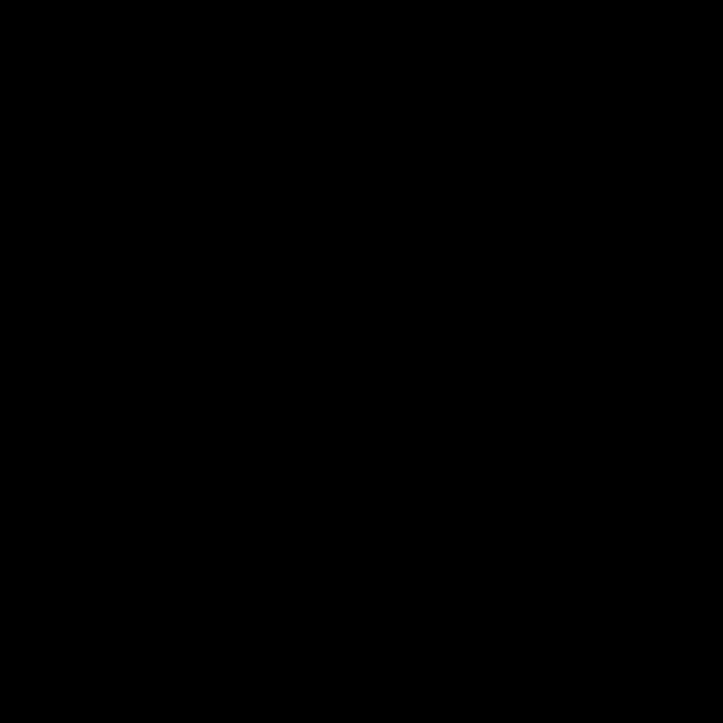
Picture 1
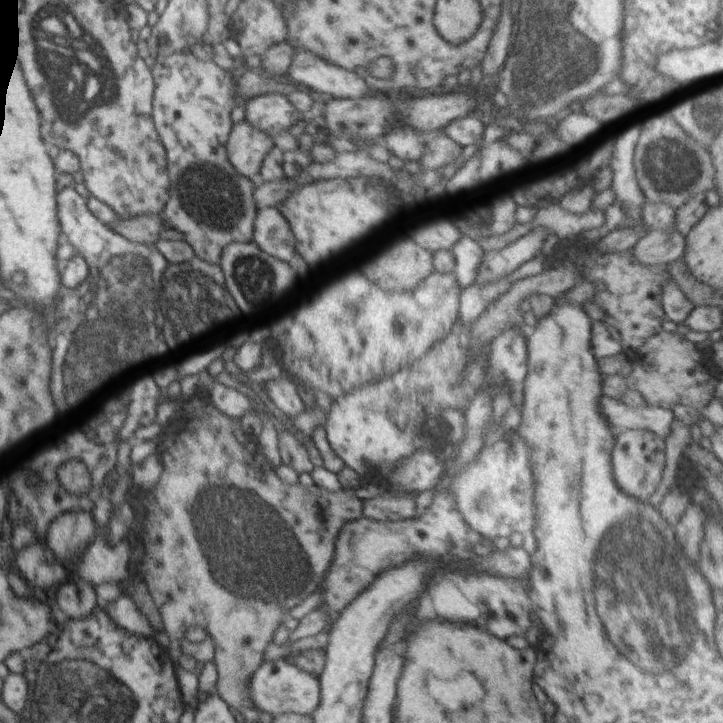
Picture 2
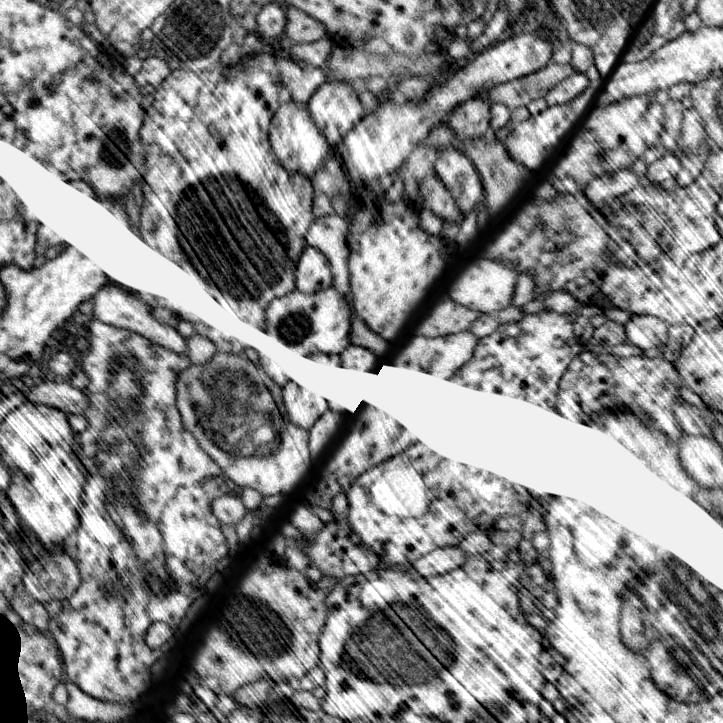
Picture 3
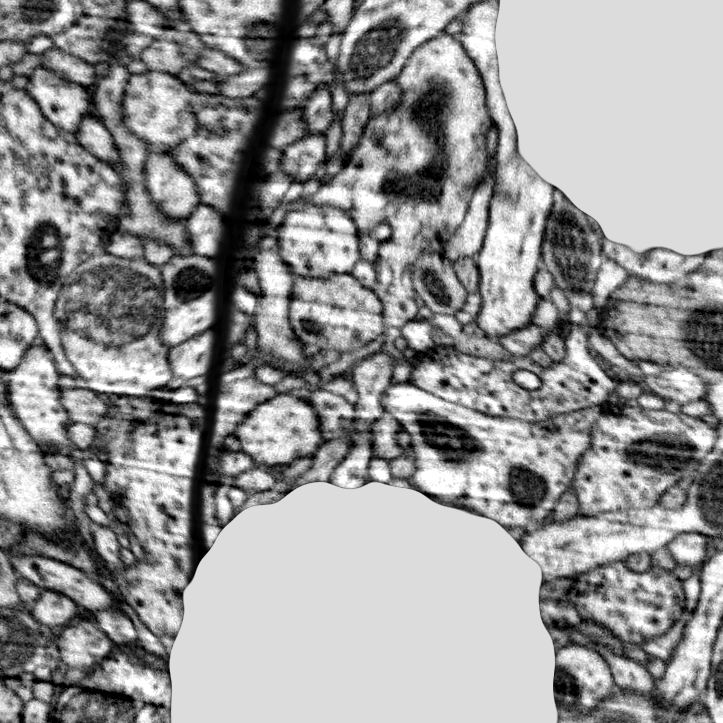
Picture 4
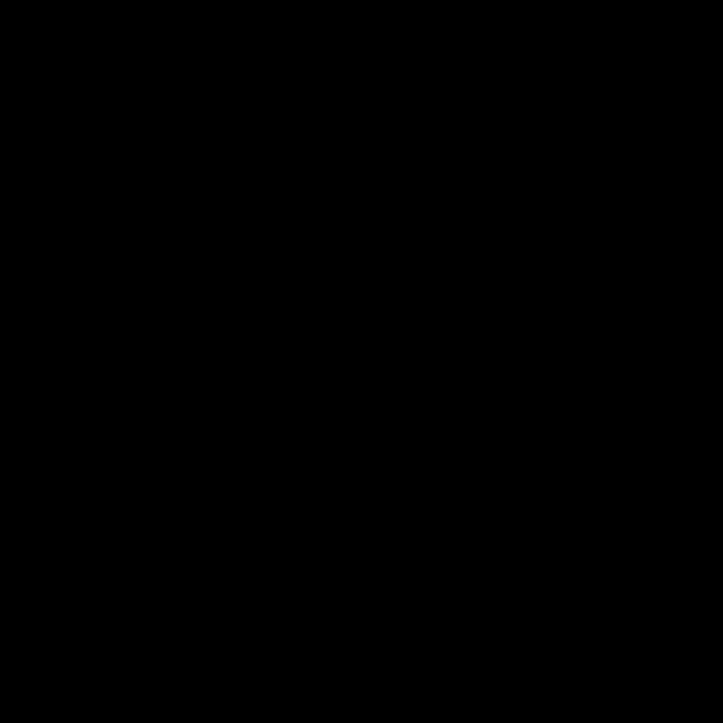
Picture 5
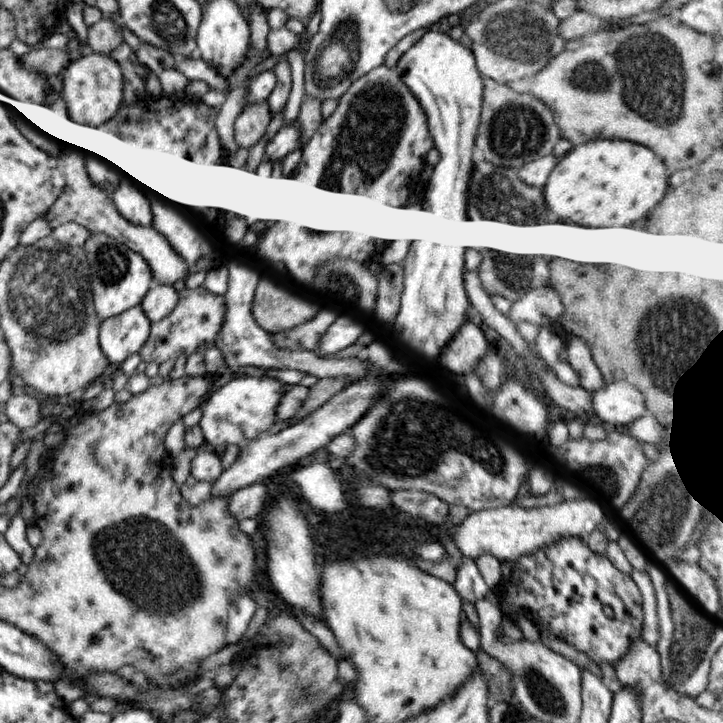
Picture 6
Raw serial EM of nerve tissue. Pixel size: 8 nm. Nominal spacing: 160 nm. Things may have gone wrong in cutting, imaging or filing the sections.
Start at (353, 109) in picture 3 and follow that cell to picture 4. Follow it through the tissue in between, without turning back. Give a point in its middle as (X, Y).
(158, 112)

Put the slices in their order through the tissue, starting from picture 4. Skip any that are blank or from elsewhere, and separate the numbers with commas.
4, 6, 2, 3

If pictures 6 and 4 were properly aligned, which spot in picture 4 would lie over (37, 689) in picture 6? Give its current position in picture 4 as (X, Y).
(160, 654)

